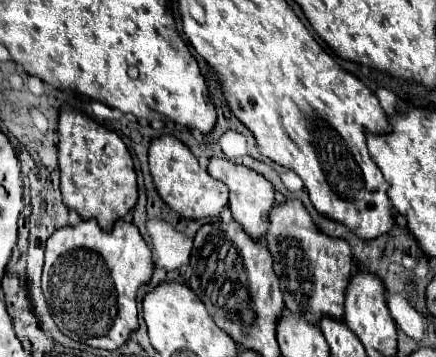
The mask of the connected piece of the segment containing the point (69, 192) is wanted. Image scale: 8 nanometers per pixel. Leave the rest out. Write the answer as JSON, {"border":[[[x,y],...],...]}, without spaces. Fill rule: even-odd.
{"border":[[[63,109],[59,115],[59,169],[61,195],[69,209],[75,209],[83,221],[95,219],[109,231],[137,203],[137,175],[133,159],[121,137],[75,109]]]}

